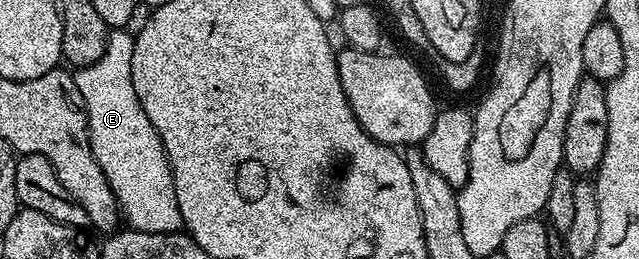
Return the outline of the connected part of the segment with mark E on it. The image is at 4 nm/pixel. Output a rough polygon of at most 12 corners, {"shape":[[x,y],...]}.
{"shape":[[130,28],[76,68],[91,150],[122,220],[183,229],[171,164],[137,91]]}

